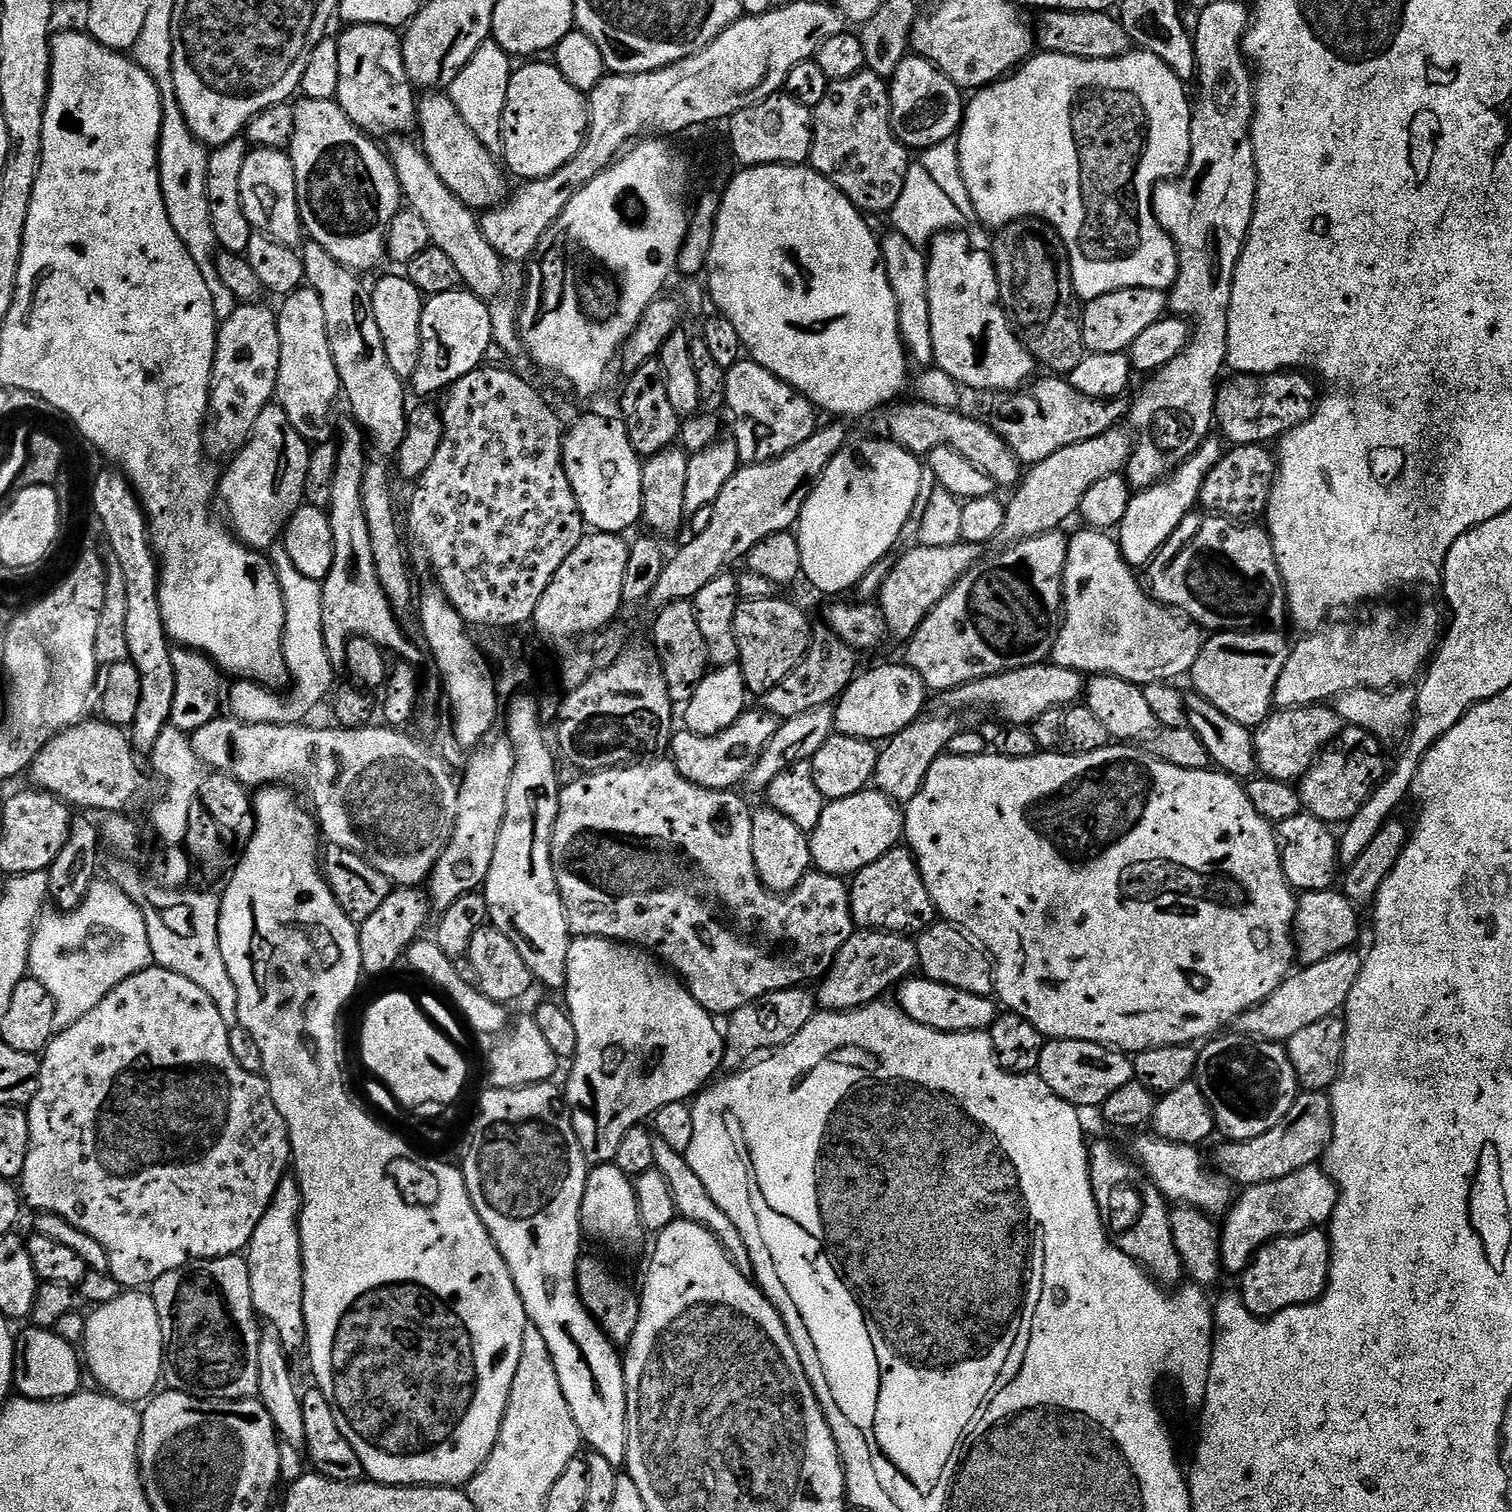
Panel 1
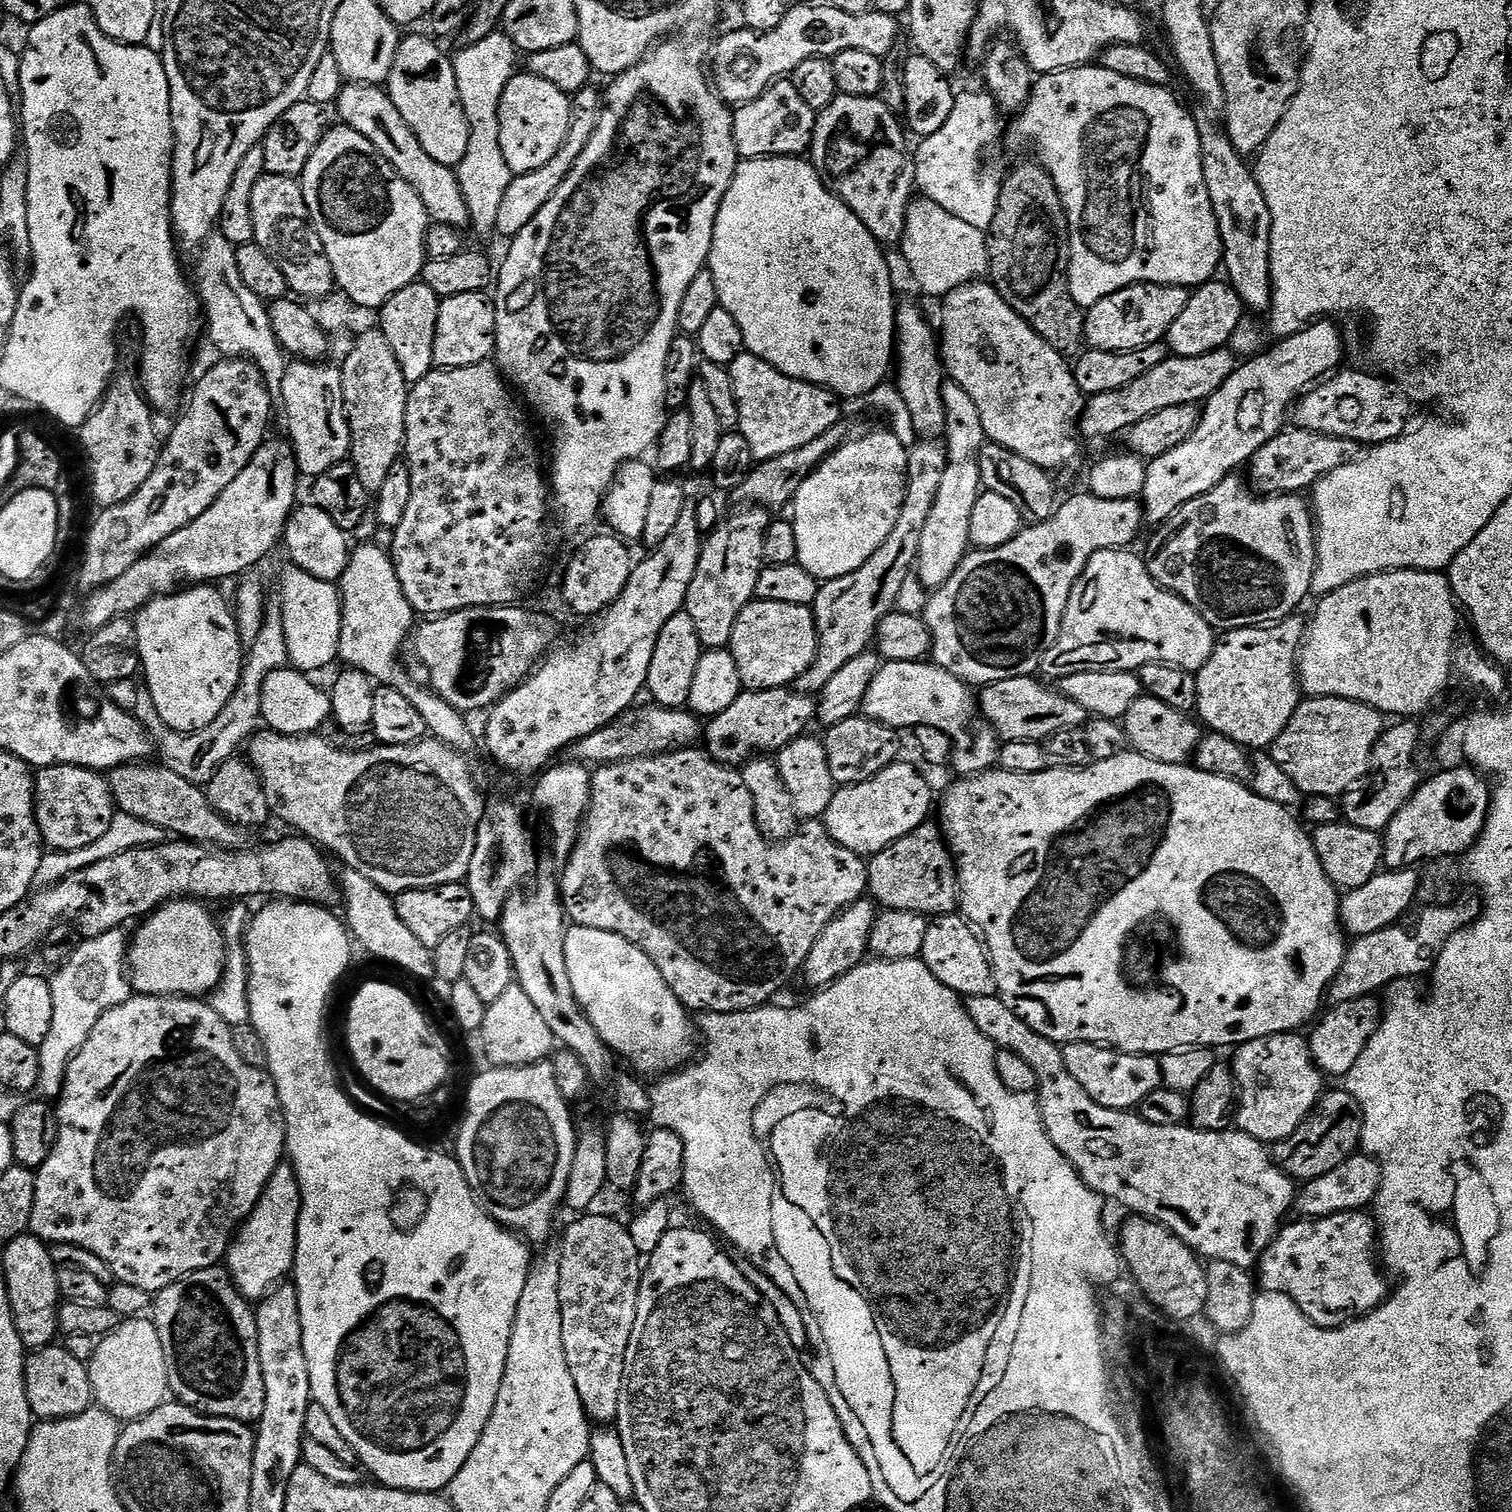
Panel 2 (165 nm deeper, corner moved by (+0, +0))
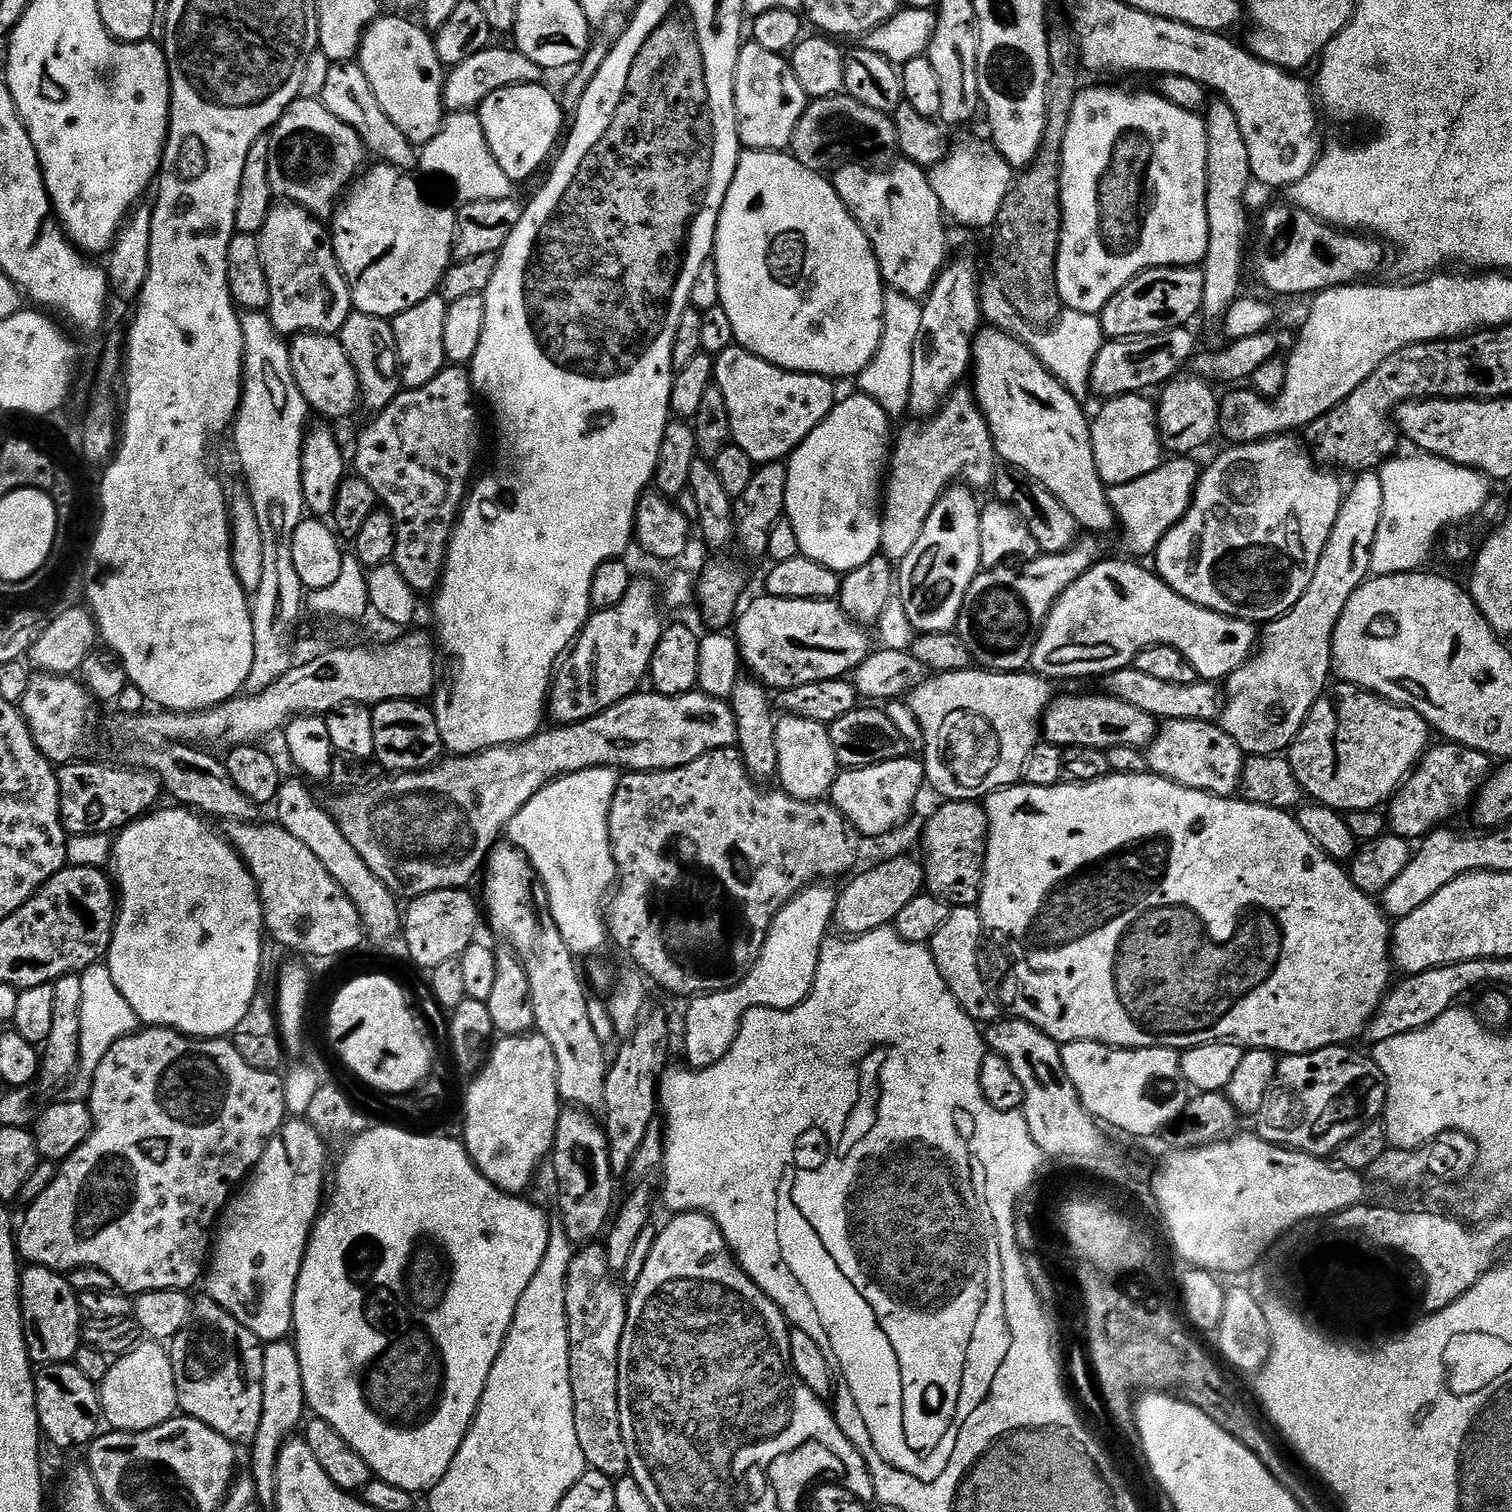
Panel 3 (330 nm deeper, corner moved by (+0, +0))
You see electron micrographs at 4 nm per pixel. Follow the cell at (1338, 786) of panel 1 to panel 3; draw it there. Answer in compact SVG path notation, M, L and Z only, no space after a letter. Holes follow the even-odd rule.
M1451 742L1433 743L1424 753L1412 775L1400 786L1388 806L1388 828L1393 836L1409 842L1419 842L1430 832L1437 831L1451 816L1473 803L1481 784L1494 768L1493 757L1473 748Z

